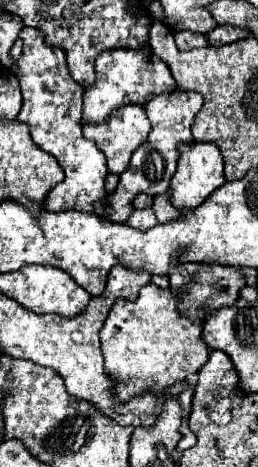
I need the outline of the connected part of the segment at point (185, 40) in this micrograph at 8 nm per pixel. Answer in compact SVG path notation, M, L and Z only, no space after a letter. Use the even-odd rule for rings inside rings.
M179 31L175 33L175 43L181 51L185 49L195 49L195 47L209 47L209 39L203 33L193 33L193 31Z

